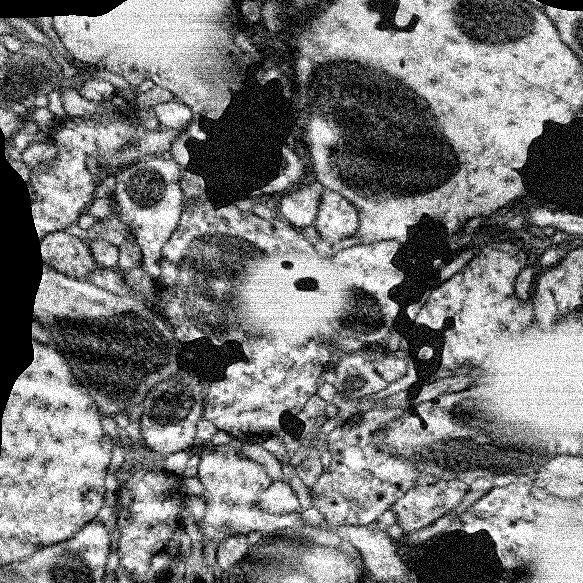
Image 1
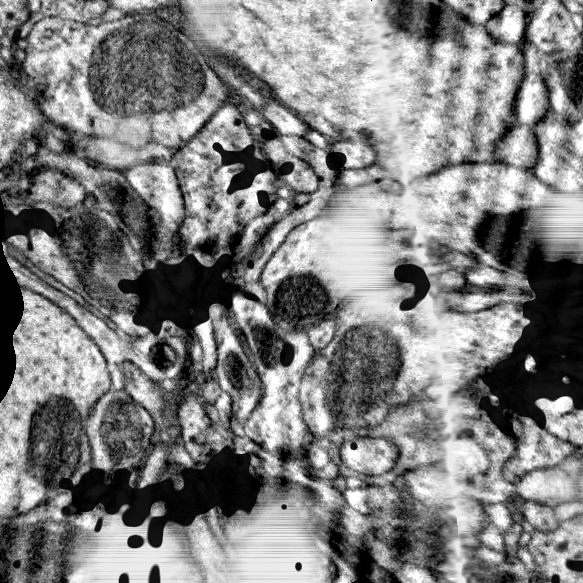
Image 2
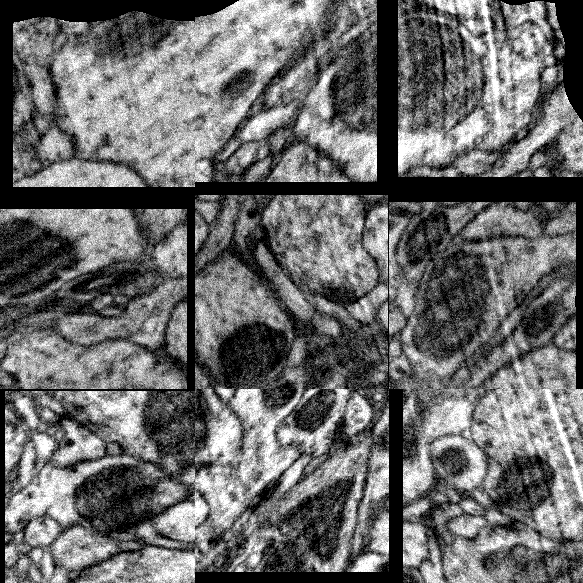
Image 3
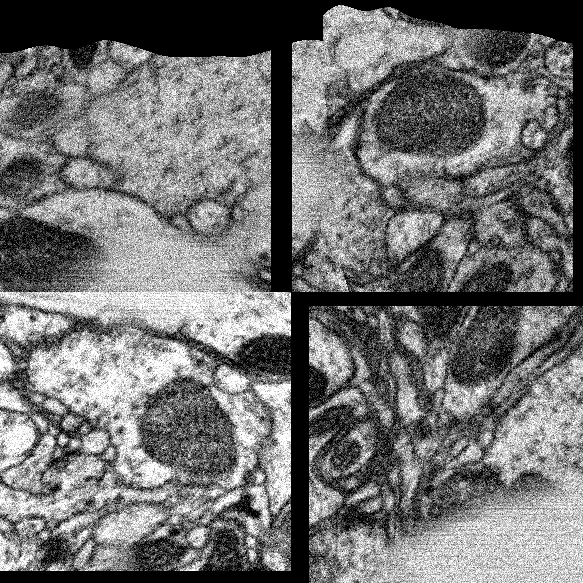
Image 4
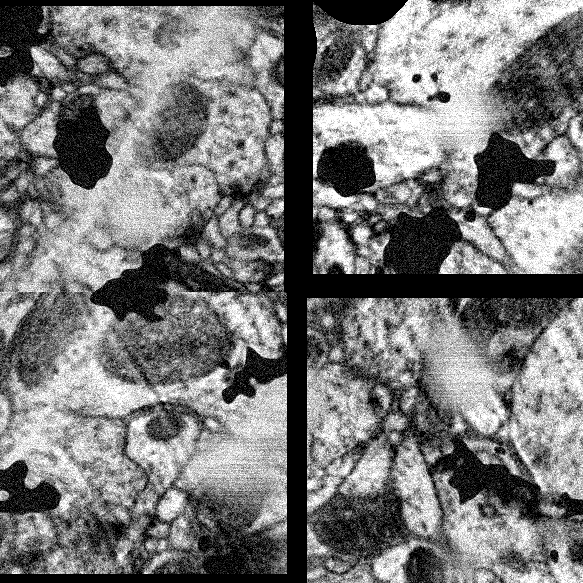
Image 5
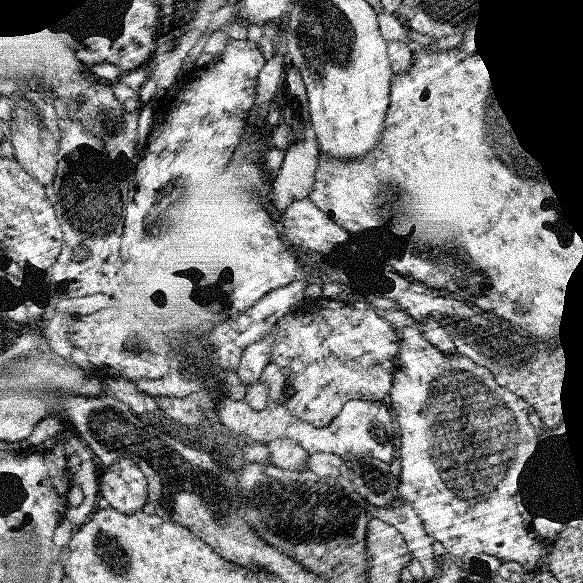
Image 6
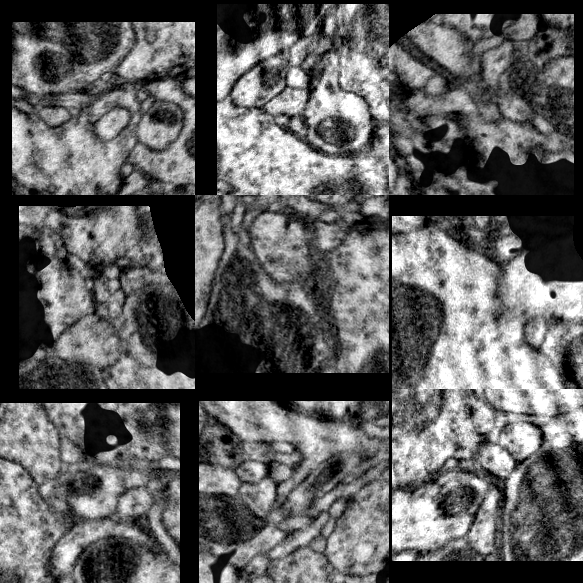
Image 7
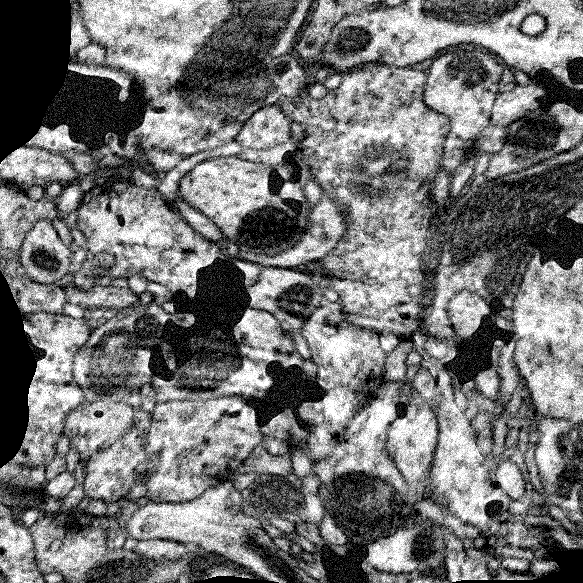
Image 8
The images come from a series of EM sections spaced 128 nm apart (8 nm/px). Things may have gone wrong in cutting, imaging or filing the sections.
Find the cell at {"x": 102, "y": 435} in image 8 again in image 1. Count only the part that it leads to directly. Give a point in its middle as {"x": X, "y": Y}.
{"x": 567, "y": 476}

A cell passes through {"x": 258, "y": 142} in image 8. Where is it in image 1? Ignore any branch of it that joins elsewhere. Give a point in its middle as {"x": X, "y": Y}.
{"x": 336, "y": 221}

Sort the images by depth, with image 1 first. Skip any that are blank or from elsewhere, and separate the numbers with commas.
1, 7, 8, 5, 6, 3, 2, 4

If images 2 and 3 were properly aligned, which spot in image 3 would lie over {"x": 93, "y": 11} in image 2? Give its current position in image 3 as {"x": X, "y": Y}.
{"x": 479, "y": 16}

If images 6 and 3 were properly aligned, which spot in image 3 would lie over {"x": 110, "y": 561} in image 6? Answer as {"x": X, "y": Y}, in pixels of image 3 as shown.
{"x": 533, "y": 486}

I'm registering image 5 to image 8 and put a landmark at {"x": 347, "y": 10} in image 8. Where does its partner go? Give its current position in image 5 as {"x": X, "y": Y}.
{"x": 29, "y": 393}

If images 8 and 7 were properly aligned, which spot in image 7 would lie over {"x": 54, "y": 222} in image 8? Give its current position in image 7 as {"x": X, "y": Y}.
{"x": 148, "y": 161}

